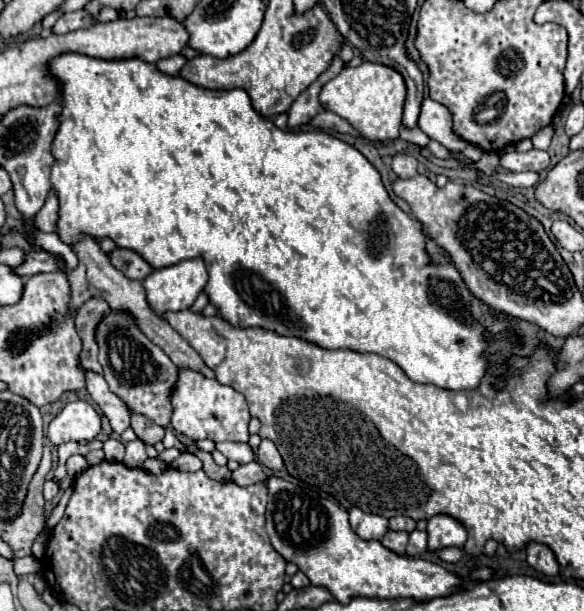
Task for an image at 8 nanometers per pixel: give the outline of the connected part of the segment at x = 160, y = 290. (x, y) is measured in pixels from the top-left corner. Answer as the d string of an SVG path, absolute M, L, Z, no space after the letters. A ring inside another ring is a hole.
M200 258L184 260L168 268L154 270L144 282L144 292L150 308L164 316L168 310L186 310L204 290L208 282L206 266Z

